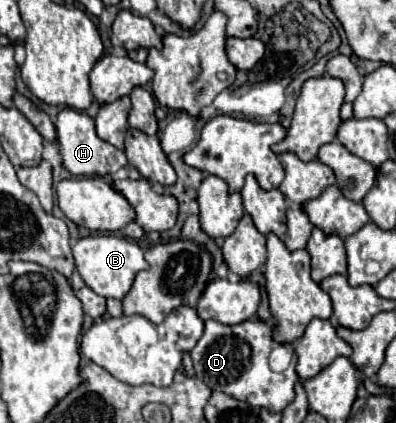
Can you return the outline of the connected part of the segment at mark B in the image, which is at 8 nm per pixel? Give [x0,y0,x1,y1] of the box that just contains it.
[72,235,148,299]

